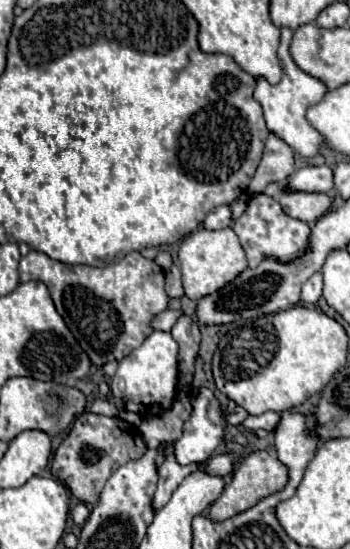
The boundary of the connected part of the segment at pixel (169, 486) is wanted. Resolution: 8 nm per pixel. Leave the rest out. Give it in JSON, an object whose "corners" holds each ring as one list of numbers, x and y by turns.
{"corners":[[167,445,165,463,159,467,159,483,157,483,157,491,153,497,153,507,161,509,169,501,171,493,179,487,181,479,185,479,185,475,193,473,195,469,197,469,195,463,179,465,175,459,175,453,173,453,173,445]]}

